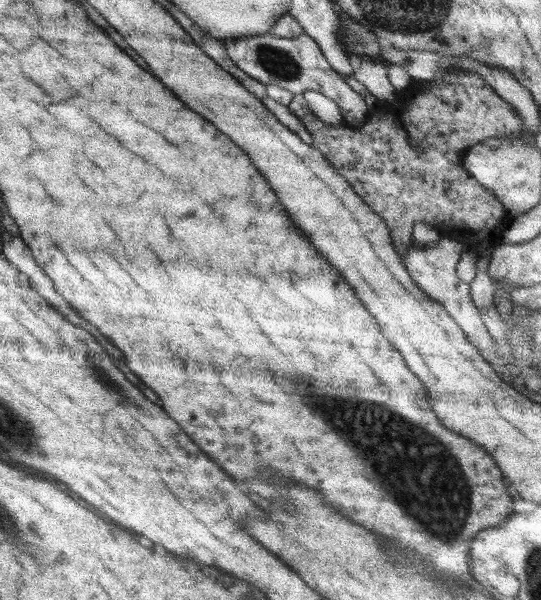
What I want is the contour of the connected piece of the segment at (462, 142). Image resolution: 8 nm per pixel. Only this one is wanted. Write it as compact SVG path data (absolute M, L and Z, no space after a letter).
M456 69L446 71L444 77L438 77L434 83L428 85L414 81L411 88L400 92L394 103L376 102L380 113L368 114L368 121L360 127L350 127L344 123L340 126L325 123L314 116L300 93L293 95L292 102L287 106L312 135L311 145L344 176L362 201L386 221L392 245L400 255L400 260L404 260L406 249L410 247L414 224L420 221L436 225L443 236L460 241L476 252L480 246L488 246L493 251L500 244L504 244L501 231L515 217L502 205L502 201L470 176L463 166L463 160L466 152L482 140L518 138L522 130L522 119L514 105L500 98L476 73Z

